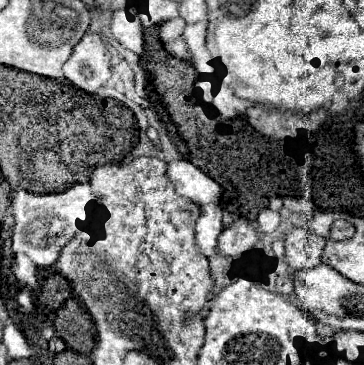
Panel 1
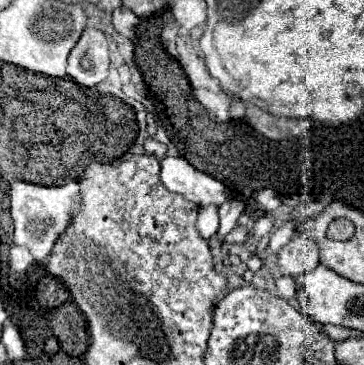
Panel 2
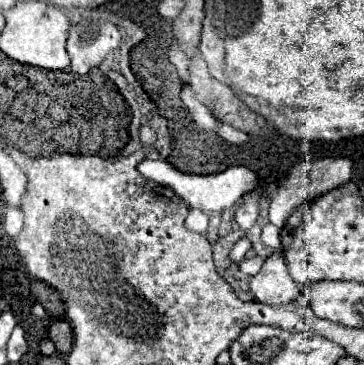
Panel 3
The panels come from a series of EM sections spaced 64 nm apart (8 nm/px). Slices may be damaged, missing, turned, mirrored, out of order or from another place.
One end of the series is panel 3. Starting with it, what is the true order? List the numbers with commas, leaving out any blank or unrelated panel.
3, 2, 1

